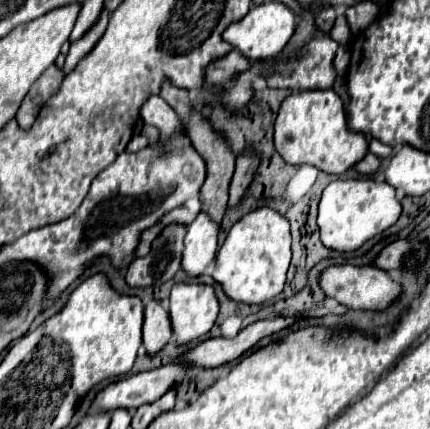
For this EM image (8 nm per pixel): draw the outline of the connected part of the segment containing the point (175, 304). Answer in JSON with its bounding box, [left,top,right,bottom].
[168,284,218,346]

